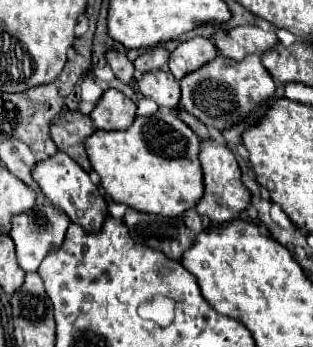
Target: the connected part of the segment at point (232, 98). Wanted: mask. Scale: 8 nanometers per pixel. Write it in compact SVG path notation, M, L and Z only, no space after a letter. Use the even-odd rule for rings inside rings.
M218 55L206 69L198 69L198 73L190 73L180 81L182 87L182 105L184 109L202 121L206 127L214 127L220 131L230 129L232 125L240 125L252 117L256 109L260 109L268 99L276 95L276 83L266 67L262 65L260 55L246 57L244 61L234 61Z

